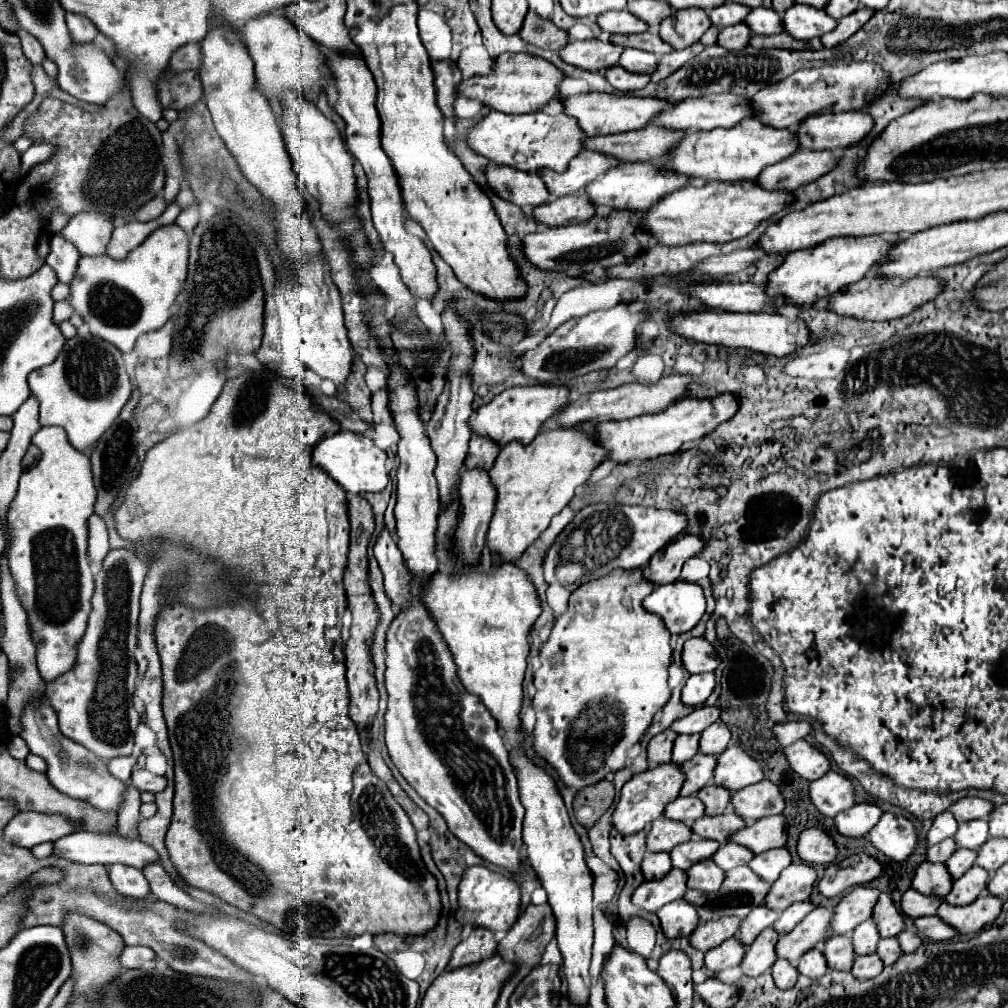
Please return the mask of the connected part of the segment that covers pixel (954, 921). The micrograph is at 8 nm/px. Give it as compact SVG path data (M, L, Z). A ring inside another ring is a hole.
M982 894L982 896L978 896L978 900L974 900L968 906L950 906L950 904L942 902L936 914L946 924L956 928L958 934L974 934L974 932L982 930L984 924L996 920L1000 910L1002 910L1000 898Z

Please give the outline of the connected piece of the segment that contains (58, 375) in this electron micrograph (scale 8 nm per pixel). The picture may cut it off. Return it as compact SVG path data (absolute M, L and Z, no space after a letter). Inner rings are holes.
M76 334L66 340L58 358L50 366L32 372L28 382L40 402L40 424L62 426L68 432L70 444L80 452L90 450L102 438L102 432L110 428L132 394L122 352L92 334Z

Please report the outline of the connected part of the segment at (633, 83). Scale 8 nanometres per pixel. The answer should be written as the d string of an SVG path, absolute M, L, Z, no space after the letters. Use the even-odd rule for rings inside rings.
M614 66L606 70L606 80L618 90L618 92L632 92L632 90L640 90L644 88L650 78L648 76L638 76L638 74L630 74L626 72L622 66Z

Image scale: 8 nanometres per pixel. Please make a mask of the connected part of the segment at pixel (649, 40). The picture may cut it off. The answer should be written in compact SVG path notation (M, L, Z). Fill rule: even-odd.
M646 30L640 34L612 34L610 36L612 44L620 44L624 48L638 48L638 50L646 50L652 52L656 56L664 56L666 52L672 52L670 44L666 44L656 32Z

